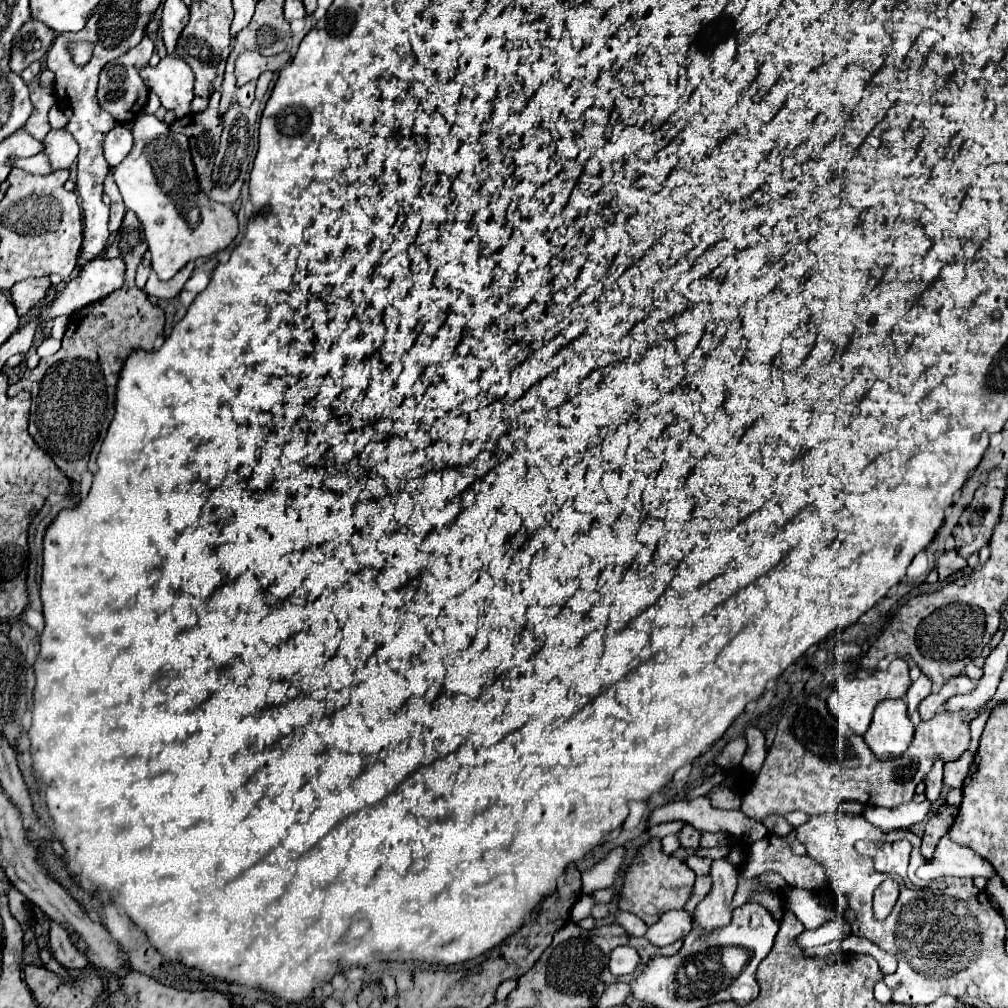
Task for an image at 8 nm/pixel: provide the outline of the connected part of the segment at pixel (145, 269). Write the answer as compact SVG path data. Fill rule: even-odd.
M146 252L140 266L138 266L138 272L136 272L136 286L138 288L144 288L144 284L148 280L148 274L150 274L150 254Z

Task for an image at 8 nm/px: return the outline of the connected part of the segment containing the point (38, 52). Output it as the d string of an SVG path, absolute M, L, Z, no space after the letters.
M28 20L14 38L12 60L10 60L12 72L20 74L28 64L40 60L50 50L54 38L56 32L52 28L46 28L46 24L38 20Z

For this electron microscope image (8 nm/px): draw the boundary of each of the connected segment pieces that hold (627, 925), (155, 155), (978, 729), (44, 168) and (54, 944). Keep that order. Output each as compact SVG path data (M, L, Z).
M618 912L616 914L616 920L618 920L618 924L628 932L628 934L632 934L632 936L644 936L646 934L646 924L642 922L642 920L638 920L638 916L634 916L634 914L630 914L630 912Z
M154 114L138 116L138 120L134 120L132 134L134 134L134 148L114 168L114 180L120 188L126 208L132 210L144 226L148 250L152 252L152 268L156 270L160 280L170 280L190 260L196 260L200 256L210 256L218 250L224 250L238 234L238 220L236 220L236 214L232 212L232 208L210 200L208 194L200 190L196 168L194 168L194 162L190 156L188 138L184 134L174 134Z
M988 712L982 714L982 716L978 716L978 718L972 720L972 724L970 724L970 732L972 732L972 742L970 742L970 748L968 748L970 752L976 752L976 748L978 748L978 740L980 740L980 734L982 734L982 730L984 730L986 718L988 718Z
M38 154L38 156L32 156L32 158L22 158L22 160L14 160L12 162L16 168L22 168L30 174L50 174L52 168L48 164L48 158L44 154Z
M52 922L50 926L50 940L48 940L52 958L66 970L84 970L88 966L88 958L72 944L68 932Z

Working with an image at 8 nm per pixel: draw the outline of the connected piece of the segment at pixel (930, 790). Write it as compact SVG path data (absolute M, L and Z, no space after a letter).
M936 760L932 766L932 772L926 776L926 796L932 802L938 802L940 792L942 792L942 760Z

